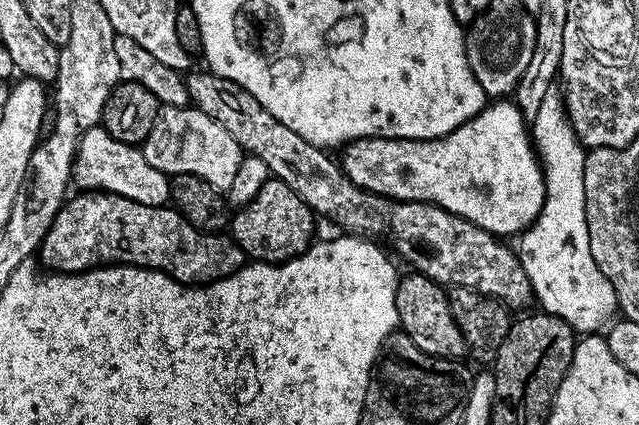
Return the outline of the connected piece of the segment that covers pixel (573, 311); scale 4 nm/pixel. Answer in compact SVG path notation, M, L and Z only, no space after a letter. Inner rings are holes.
M559 89L546 92L542 100L542 108L538 108L535 117L530 120L530 133L534 149L544 168L544 203L542 212L532 225L519 235L518 257L526 276L532 284L535 301L540 301L539 309L545 314L553 314L566 324L570 324L577 332L596 332L617 313L616 293L606 280L602 268L594 264L594 256L590 252L590 232L586 228L586 184L584 183L585 147L581 146L578 136L568 119L568 110Z

